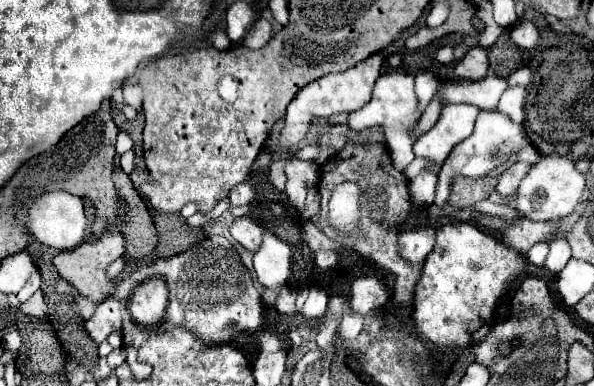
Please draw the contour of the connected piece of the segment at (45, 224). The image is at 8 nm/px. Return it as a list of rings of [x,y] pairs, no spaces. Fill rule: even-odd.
[[[48,191],[36,197],[34,203],[30,205],[26,225],[28,225],[28,233],[32,233],[32,239],[36,239],[38,243],[54,247],[58,251],[70,251],[80,245],[86,229],[82,199],[66,191]]]

